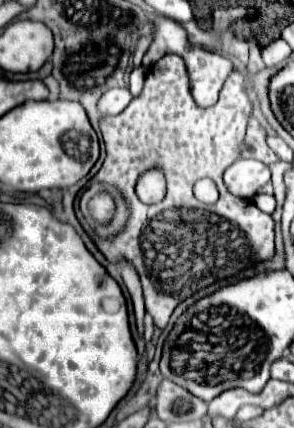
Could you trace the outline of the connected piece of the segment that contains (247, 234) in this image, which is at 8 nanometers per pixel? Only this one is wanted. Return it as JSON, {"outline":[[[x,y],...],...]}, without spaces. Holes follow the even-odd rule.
{"outline":[[[165,55],[151,67],[143,97],[133,99],[121,115],[101,119],[101,133],[107,147],[105,161],[125,161],[129,219],[119,235],[101,239],[99,249],[111,261],[127,259],[135,265],[143,283],[145,309],[153,315],[159,329],[165,329],[177,303],[193,291],[217,279],[231,277],[235,267],[243,269],[255,261],[273,257],[271,215],[259,211],[249,199],[231,195],[223,183],[223,171],[241,155],[249,117],[251,101],[245,91],[245,79],[237,69],[225,81],[215,107],[199,109],[191,97],[183,59]],[[151,165],[161,165],[167,177],[167,197],[161,205],[143,205],[133,191],[139,173]],[[207,175],[217,183],[221,197],[209,207],[209,219],[199,217],[193,223],[189,213],[203,207],[193,195],[193,185]],[[205,221],[209,221],[207,227]]]}

